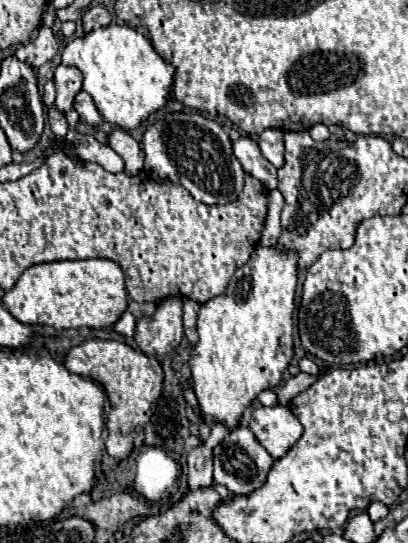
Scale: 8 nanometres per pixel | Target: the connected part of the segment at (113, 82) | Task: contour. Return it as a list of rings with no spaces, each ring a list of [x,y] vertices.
[[[114,23],[114,25],[96,29],[84,37],[70,41],[70,45],[66,45],[62,51],[61,64],[74,65],[82,71],[82,75],[84,75],[82,91],[86,91],[94,99],[104,121],[108,121],[120,129],[126,129],[126,131],[136,129],[152,113],[164,109],[168,103],[168,97],[170,97],[170,87],[174,85],[174,65],[168,63],[164,57],[160,57],[154,51],[154,47],[150,45],[150,41],[144,35],[140,35],[138,31],[130,29],[128,25]]]

